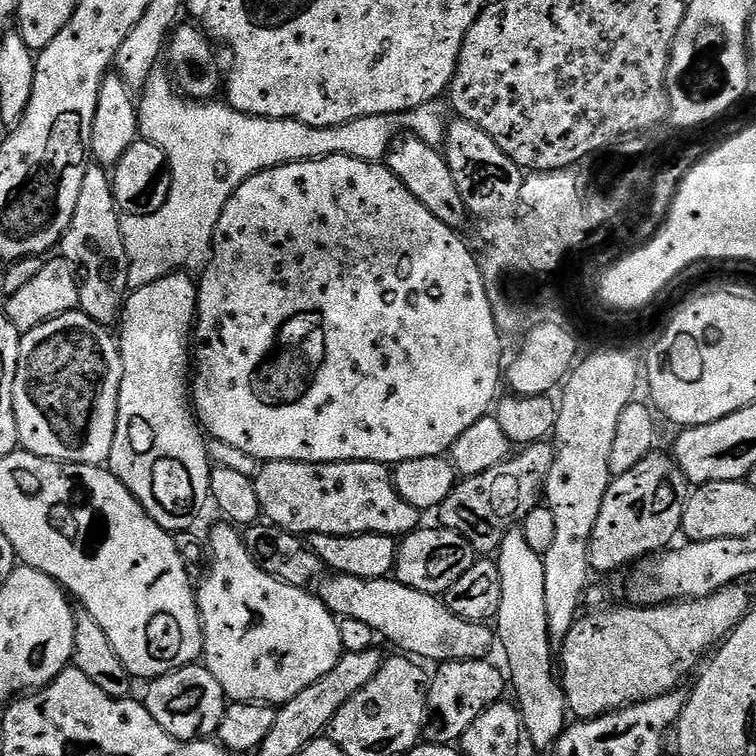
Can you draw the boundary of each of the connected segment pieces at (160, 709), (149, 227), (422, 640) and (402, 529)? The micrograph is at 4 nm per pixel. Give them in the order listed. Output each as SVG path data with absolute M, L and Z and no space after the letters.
M197 662L176 668L161 676L147 681L148 688L142 695L142 703L150 710L150 718L179 740L199 740L215 737L218 726L222 722L222 714L226 707L226 697L222 686L218 686L218 678L210 674L203 663Z
M157 66L150 74L150 78L146 78L144 87L138 96L138 111L140 114L140 136L145 140L154 142L154 146L158 146L158 150L162 150L168 159L168 169L172 172L172 185L170 186L170 194L166 198L166 202L162 206L162 210L158 210L154 214L146 214L145 216L124 216L120 221L120 229L122 230L122 238L126 246L126 258L128 259L128 286L129 289L135 290L146 286L150 282L154 282L158 278L168 276L171 272L179 272L181 270L199 269L201 265L208 259L208 255L212 252L212 239L214 238L214 230L218 226L218 218L222 218L222 210L226 206L226 202L230 202L230 198L234 194L234 190L238 190L238 186L242 186L242 182L246 182L254 174L264 172L267 168L276 168L280 164L293 164L295 160L320 160L323 156L349 156L350 158L358 158L359 160L371 160L380 162L387 157L392 141L401 135L411 134L417 136L422 142L433 146L440 146L444 143L444 132L448 129L448 121L450 119L450 108L447 103L440 100L431 100L428 104L423 104L412 109L411 112L399 112L397 116L367 116L361 120L355 120L349 124L339 124L333 128L315 128L314 126L306 126L297 120L275 120L274 118L262 118L261 116L247 116L238 110L229 108L227 103L205 102L202 100L193 100L184 95L179 88L176 87L171 75L163 67Z
M339 574L329 577L329 580L324 578L319 581L318 595L332 615L366 622L366 626L375 630L377 637L384 639L385 636L409 657L435 662L483 660L491 657L492 648L494 652L493 629L487 623L479 624L458 618L458 614L454 614L454 610L450 610L450 606L439 595L414 590L395 578L363 580Z
M269 460L254 477L263 519L269 524L307 538L310 534L382 534L403 538L422 524L422 513L402 494L392 481L389 465L369 460L343 460L337 464L299 464L293 460Z

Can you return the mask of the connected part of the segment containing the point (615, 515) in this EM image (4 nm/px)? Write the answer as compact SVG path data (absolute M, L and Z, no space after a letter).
M654 450L642 462L625 474L613 477L606 490L606 498L602 498L602 510L598 510L598 522L594 526L594 534L590 542L590 566L592 572L616 572L623 564L635 565L637 562L659 554L673 543L672 539L681 535L682 514L690 495L690 485L684 471L676 464L675 459Z

